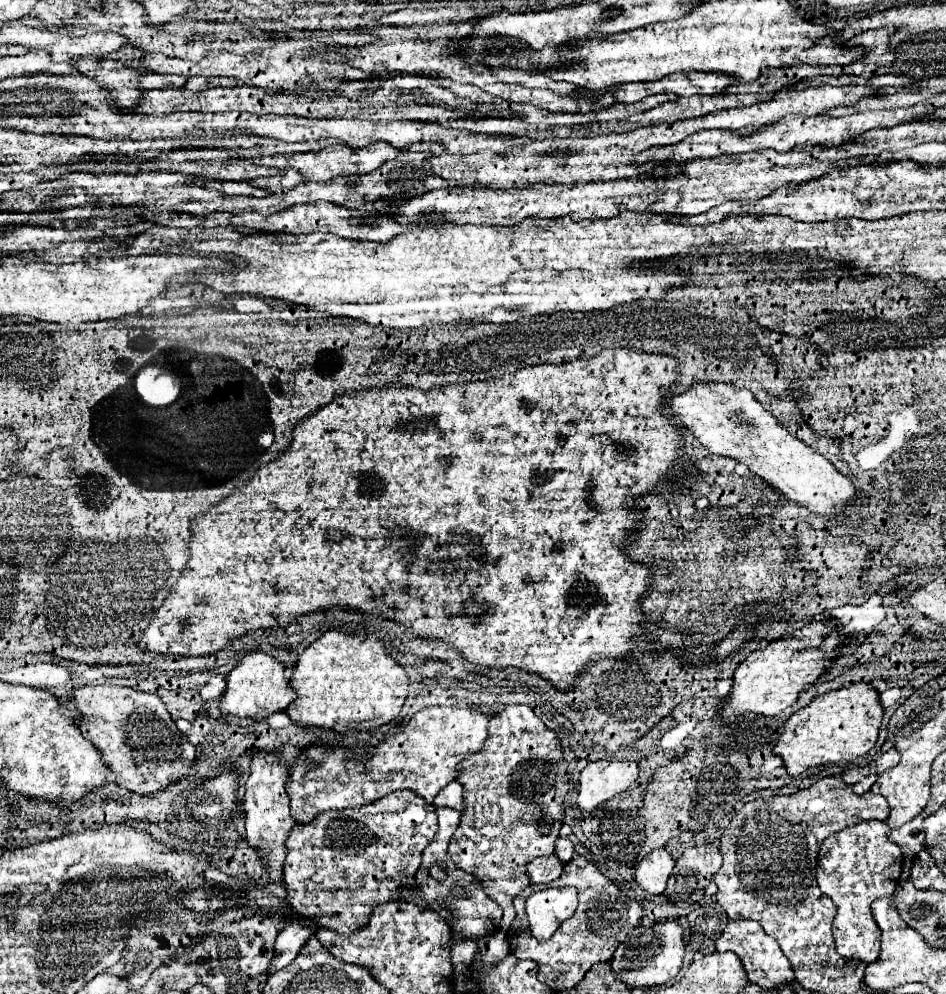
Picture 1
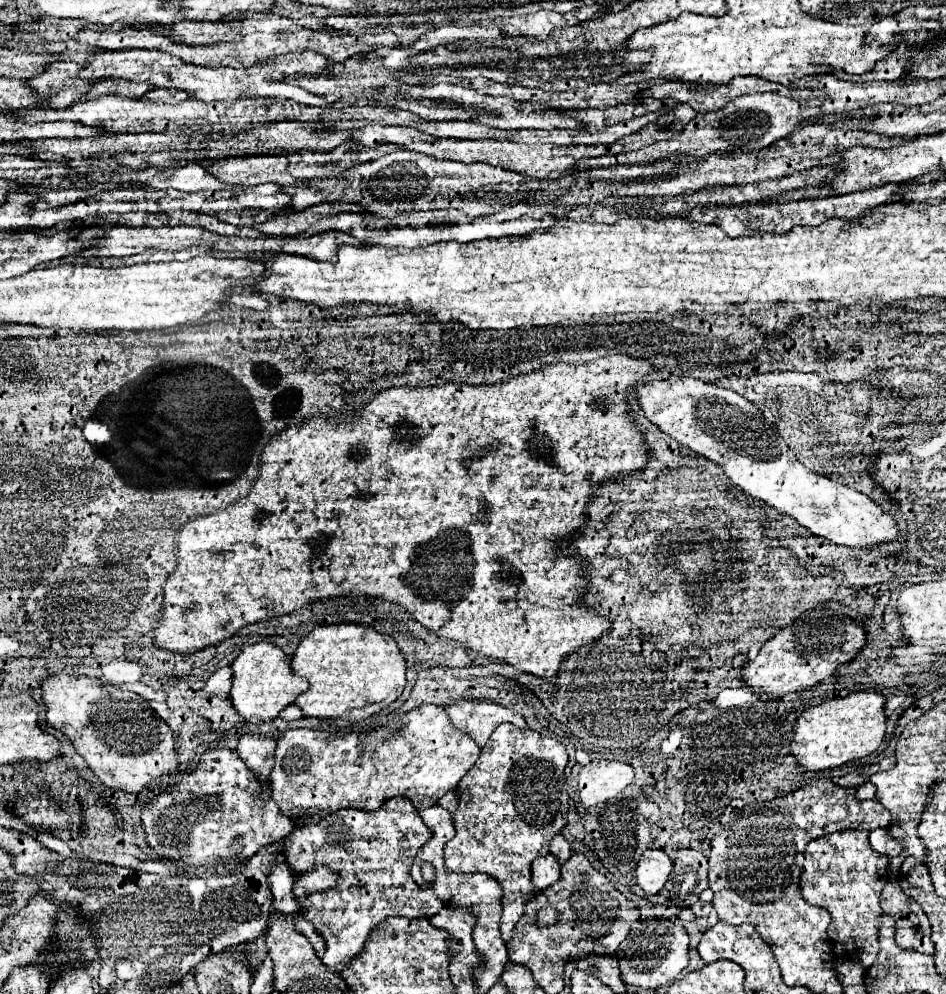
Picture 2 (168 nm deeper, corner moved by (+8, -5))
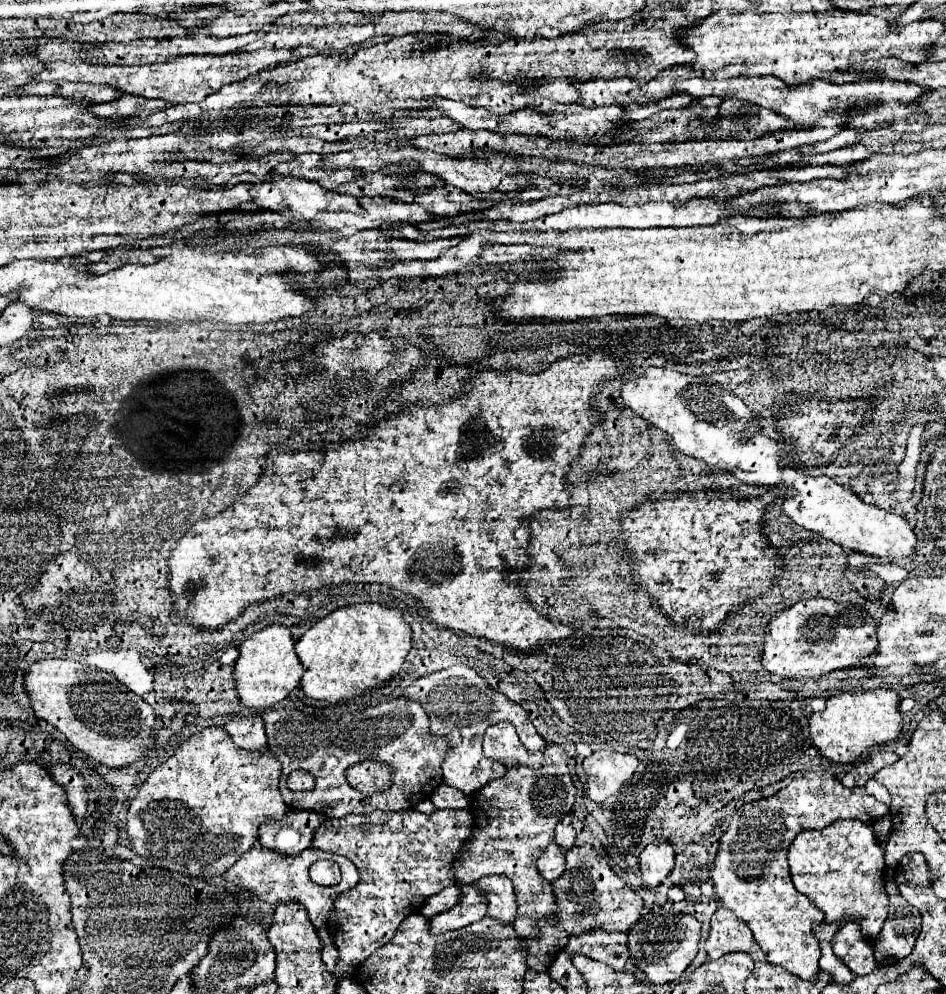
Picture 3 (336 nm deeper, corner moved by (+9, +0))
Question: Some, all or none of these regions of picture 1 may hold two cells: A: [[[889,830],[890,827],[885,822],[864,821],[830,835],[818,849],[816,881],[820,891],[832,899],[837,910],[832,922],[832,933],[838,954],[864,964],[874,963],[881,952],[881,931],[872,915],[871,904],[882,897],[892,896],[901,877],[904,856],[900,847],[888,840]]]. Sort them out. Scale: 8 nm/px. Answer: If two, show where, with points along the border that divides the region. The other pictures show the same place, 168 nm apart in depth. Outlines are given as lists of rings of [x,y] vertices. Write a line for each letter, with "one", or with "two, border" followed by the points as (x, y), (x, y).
A: one

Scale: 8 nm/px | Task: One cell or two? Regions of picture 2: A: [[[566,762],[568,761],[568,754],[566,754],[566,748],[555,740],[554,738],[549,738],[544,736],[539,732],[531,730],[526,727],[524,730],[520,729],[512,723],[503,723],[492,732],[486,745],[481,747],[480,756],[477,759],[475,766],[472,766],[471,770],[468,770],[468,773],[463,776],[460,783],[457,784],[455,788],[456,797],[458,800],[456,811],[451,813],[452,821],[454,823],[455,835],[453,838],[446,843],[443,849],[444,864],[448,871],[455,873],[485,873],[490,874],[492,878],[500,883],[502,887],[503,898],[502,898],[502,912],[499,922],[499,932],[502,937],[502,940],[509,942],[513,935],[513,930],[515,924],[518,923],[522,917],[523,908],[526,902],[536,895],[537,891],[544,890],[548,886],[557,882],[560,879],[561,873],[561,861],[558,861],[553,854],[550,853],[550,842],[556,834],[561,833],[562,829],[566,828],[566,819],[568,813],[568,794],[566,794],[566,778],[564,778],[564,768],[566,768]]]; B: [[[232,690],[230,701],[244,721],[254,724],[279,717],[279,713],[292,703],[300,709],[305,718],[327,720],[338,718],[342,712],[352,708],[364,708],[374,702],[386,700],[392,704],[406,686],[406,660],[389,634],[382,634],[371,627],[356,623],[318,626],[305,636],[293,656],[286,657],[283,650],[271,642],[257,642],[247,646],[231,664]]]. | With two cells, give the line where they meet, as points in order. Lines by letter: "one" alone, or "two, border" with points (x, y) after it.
A: two, border (548, 854), (538, 856), (530, 864), (530, 881), (537, 890)
B: two, border (290, 658), (291, 671), (307, 681), (307, 688), (293, 703)

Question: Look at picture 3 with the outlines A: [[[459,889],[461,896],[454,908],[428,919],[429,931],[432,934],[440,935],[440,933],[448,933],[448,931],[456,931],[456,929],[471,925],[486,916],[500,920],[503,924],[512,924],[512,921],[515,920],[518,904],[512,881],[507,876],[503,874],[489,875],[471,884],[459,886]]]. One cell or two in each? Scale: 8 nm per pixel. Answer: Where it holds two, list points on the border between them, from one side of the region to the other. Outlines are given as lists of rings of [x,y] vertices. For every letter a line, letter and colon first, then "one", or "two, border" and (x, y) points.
A: two, border (475, 881), (486, 897), (487, 915)

